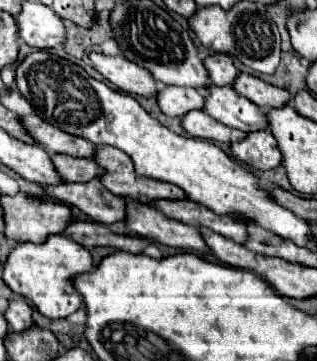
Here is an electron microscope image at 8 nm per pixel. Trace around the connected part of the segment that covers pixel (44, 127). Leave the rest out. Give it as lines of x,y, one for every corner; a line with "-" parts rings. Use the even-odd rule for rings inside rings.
37,115
21,117
21,123
23,123
25,131
35,139
35,143
41,145
43,149
47,149
49,153
67,153
73,157
93,157
93,149
95,149
93,143
89,143
81,137
69,135
69,133
45,123

